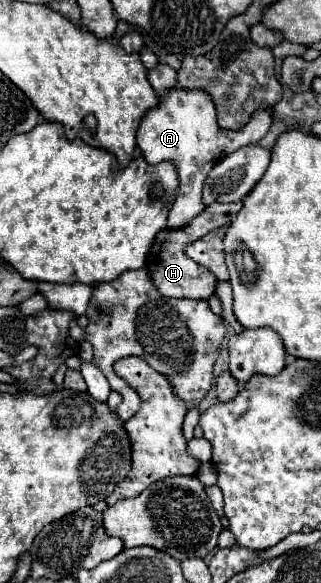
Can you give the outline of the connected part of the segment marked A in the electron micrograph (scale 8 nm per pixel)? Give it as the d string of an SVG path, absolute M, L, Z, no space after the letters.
M183 87L169 89L167 95L163 95L159 103L143 115L141 125L137 129L137 145L147 163L157 165L165 159L171 159L181 179L177 199L169 211L167 227L183 229L185 225L189 225L191 219L195 219L205 209L201 201L201 187L213 165L219 163L229 153L237 151L239 147L257 143L269 131L269 127L271 127L271 113L267 109L259 109L251 115L251 121L243 129L239 131L219 129L215 121L215 105L209 93L205 93L203 89L183 89Z

